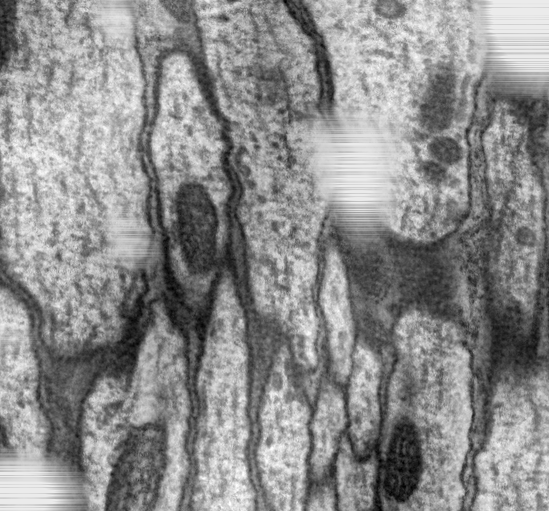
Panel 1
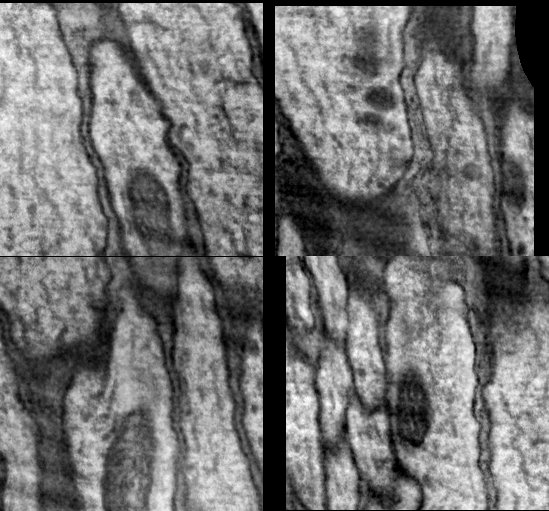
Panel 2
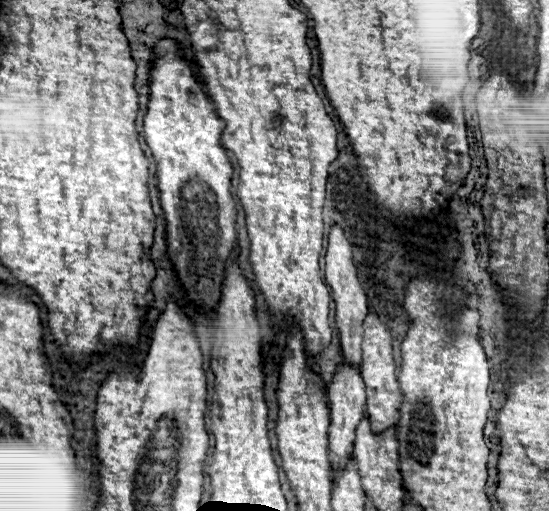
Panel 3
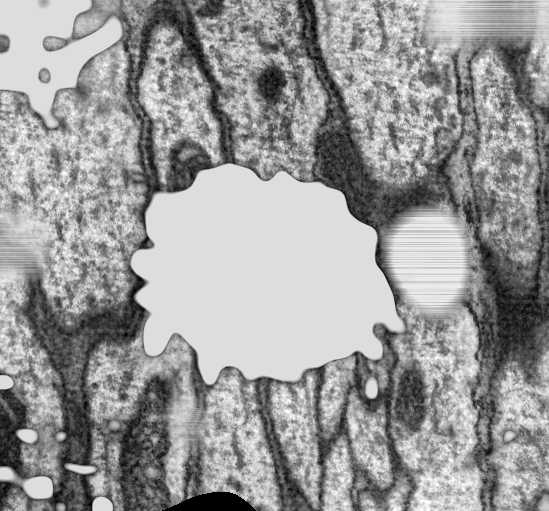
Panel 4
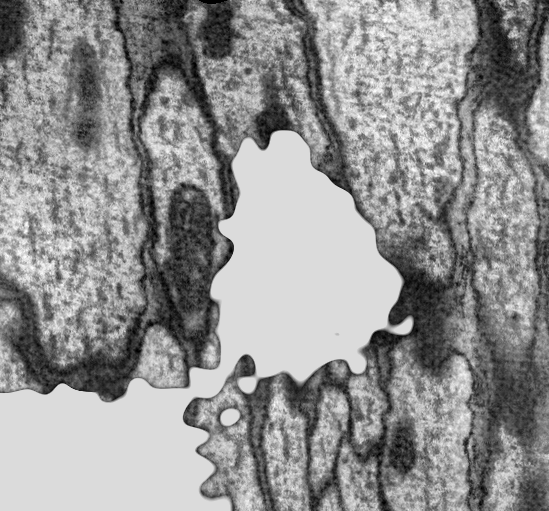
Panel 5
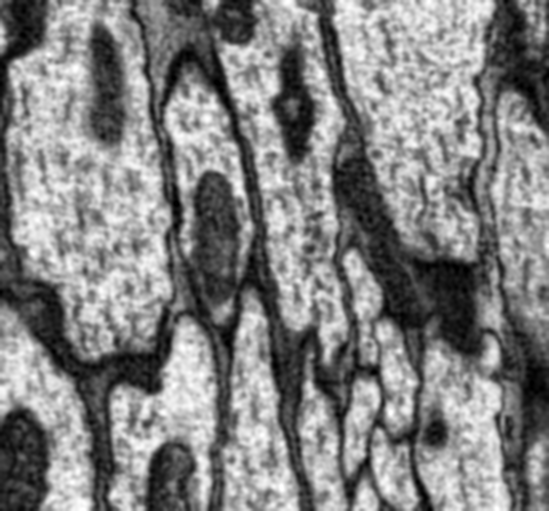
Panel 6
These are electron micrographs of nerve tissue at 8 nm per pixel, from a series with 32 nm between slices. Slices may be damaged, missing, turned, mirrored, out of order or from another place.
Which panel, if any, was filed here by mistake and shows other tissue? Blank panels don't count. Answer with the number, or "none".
none

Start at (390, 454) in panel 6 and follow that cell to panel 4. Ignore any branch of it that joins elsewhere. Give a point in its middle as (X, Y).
(368, 428)

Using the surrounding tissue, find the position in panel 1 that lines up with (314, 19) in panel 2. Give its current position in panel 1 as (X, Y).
(391, 61)

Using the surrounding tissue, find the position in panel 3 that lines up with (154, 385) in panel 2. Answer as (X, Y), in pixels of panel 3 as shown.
(189, 387)

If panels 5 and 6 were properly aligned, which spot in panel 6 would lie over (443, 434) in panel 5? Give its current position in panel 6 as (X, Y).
(476, 411)

